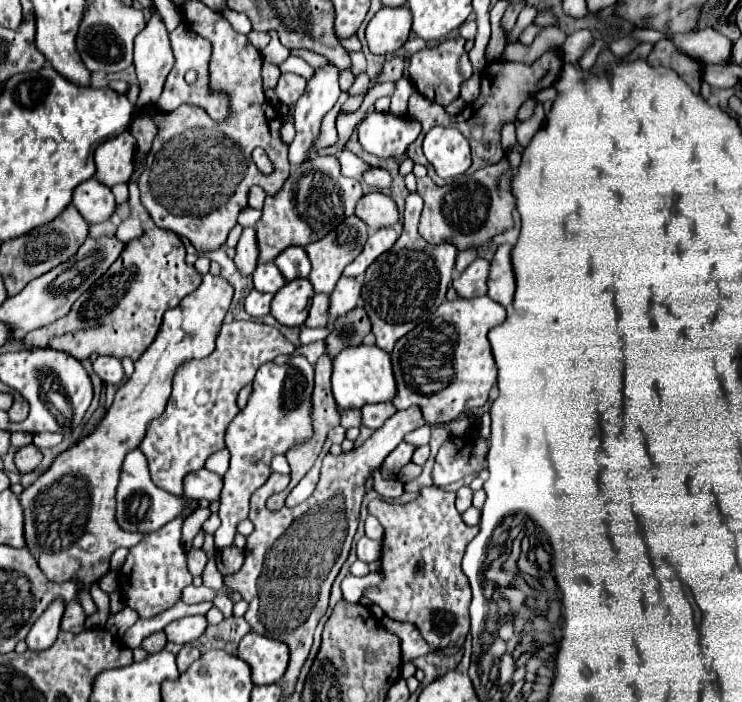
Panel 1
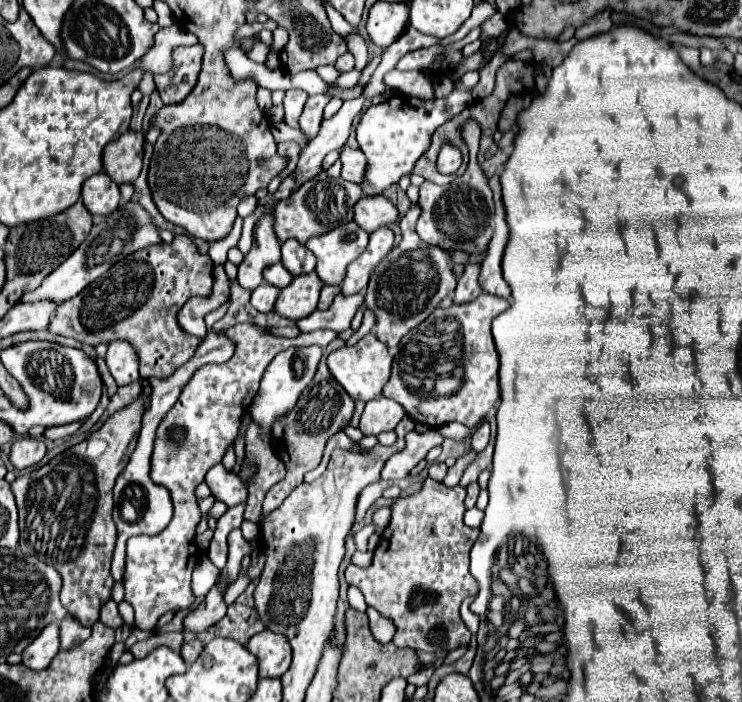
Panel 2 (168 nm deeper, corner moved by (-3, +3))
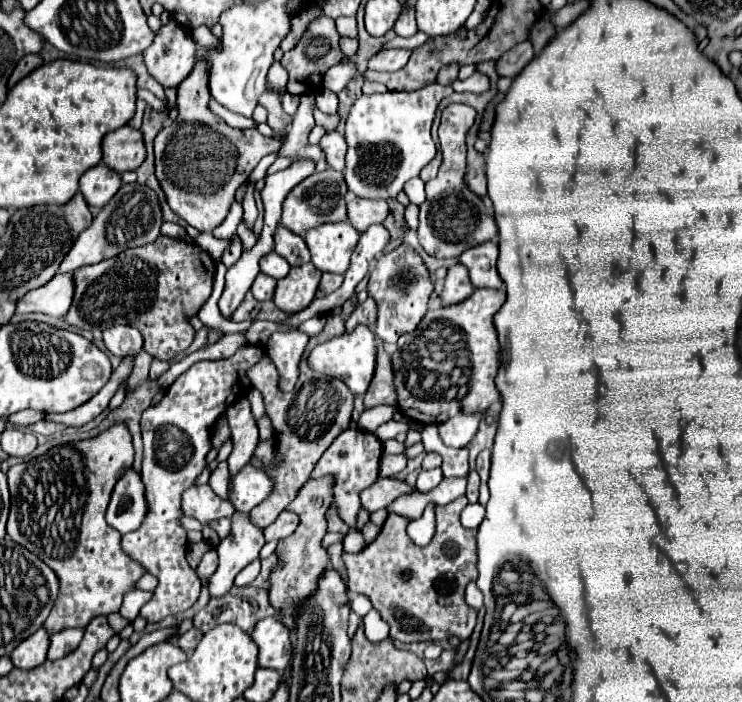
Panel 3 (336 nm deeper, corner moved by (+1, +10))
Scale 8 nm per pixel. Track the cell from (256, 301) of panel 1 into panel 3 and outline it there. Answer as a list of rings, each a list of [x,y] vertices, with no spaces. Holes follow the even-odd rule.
[[[258,274],[254,284],[252,284],[252,294],[256,300],[272,300],[272,294],[274,294],[274,288],[276,288],[276,280],[270,278],[268,274]]]

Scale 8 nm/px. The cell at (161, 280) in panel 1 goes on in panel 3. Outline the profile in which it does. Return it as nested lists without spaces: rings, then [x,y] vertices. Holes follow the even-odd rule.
[[[160,236],[152,244],[130,248],[98,264],[74,272],[76,292],[66,314],[68,324],[82,330],[106,330],[116,324],[136,326],[144,336],[144,350],[160,360],[172,360],[194,340],[190,318],[212,294],[216,262],[196,244]]]

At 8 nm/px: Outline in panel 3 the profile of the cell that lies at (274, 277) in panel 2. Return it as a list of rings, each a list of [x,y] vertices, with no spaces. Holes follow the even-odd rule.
[[[272,250],[270,254],[262,256],[262,260],[260,260],[260,270],[262,270],[264,274],[280,280],[280,278],[284,278],[284,276],[288,274],[290,264],[288,264],[280,254],[276,254],[276,252]]]

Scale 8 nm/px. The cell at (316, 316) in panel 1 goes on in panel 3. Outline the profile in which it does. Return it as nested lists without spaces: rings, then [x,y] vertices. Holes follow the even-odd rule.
[[[322,274],[322,280],[320,280],[320,286],[318,286],[316,296],[318,298],[328,296],[330,292],[334,292],[336,288],[342,286],[342,280],[344,280],[344,276],[340,276],[340,274]]]

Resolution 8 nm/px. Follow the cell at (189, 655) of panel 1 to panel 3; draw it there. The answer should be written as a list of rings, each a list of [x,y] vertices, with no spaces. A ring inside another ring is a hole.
[[[192,628],[188,632],[184,632],[180,638],[178,638],[178,646],[186,652],[186,654],[192,654],[194,648],[198,646],[198,642],[202,640],[202,630],[198,628]]]

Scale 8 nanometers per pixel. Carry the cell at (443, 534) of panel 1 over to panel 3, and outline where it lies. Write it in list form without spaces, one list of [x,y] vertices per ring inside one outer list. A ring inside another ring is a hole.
[[[462,496],[448,506],[436,508],[436,536],[424,548],[412,544],[412,540],[408,538],[406,534],[408,518],[398,514],[388,514],[382,532],[372,544],[368,544],[364,550],[356,554],[348,554],[348,552],[342,554],[348,568],[348,590],[368,596],[374,610],[380,612],[382,620],[388,626],[390,626],[390,618],[398,618],[398,622],[406,624],[400,626],[402,632],[390,630],[392,638],[400,642],[430,642],[430,640],[434,642],[450,636],[458,636],[460,640],[466,640],[472,634],[478,612],[464,602],[464,588],[470,580],[478,578],[478,568],[476,568],[478,554],[476,554],[476,530],[468,530],[460,524],[460,512],[466,504],[468,500]]]

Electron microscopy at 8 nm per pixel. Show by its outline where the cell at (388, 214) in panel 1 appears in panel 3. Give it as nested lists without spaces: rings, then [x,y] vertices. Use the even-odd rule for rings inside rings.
[[[352,198],[348,202],[348,222],[358,230],[364,232],[372,224],[382,224],[388,216],[388,202],[386,200],[364,200]]]

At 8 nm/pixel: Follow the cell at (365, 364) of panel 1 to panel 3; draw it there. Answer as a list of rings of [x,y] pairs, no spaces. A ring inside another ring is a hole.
[[[356,326],[354,332],[344,332],[340,336],[330,338],[328,342],[318,344],[308,356],[308,366],[320,374],[340,378],[342,382],[346,382],[352,394],[364,394],[368,390],[376,366],[376,336],[374,332],[370,332],[368,326]]]

